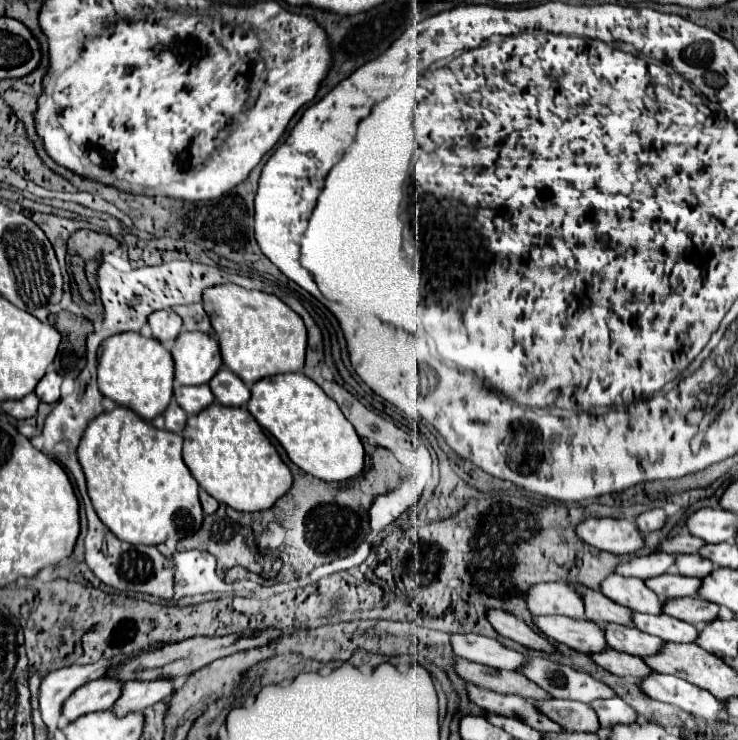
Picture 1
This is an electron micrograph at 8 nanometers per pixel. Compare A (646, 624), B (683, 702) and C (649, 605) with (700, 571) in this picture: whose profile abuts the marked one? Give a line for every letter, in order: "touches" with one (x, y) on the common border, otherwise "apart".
A: apart
B: apart
C: apart

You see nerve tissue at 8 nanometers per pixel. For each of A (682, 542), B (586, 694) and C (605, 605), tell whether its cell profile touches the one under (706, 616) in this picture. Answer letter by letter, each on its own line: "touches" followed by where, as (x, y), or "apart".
A: apart
B: apart
C: apart

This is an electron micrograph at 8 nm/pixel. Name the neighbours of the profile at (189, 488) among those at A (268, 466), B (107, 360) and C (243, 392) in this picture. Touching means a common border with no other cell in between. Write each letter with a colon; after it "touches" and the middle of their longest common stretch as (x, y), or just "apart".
A: touches (186, 464)
B: touches (134, 412)
C: apart

